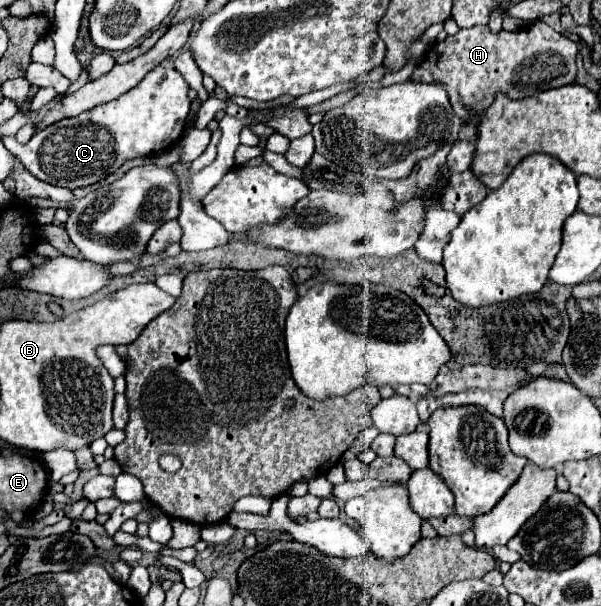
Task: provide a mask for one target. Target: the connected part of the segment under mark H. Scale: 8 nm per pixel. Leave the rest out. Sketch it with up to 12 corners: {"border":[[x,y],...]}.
{"border":[[546,22],[462,28],[412,80],[468,124],[498,92],[574,84],[578,40]]}

